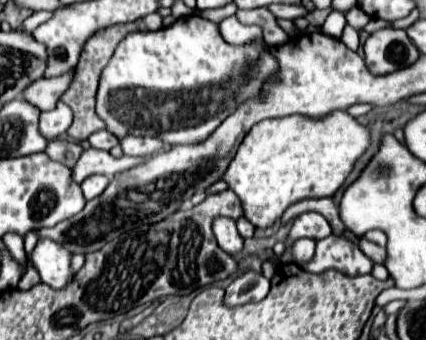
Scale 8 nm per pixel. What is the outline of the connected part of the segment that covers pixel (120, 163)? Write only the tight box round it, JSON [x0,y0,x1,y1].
[71,149,141,183]

